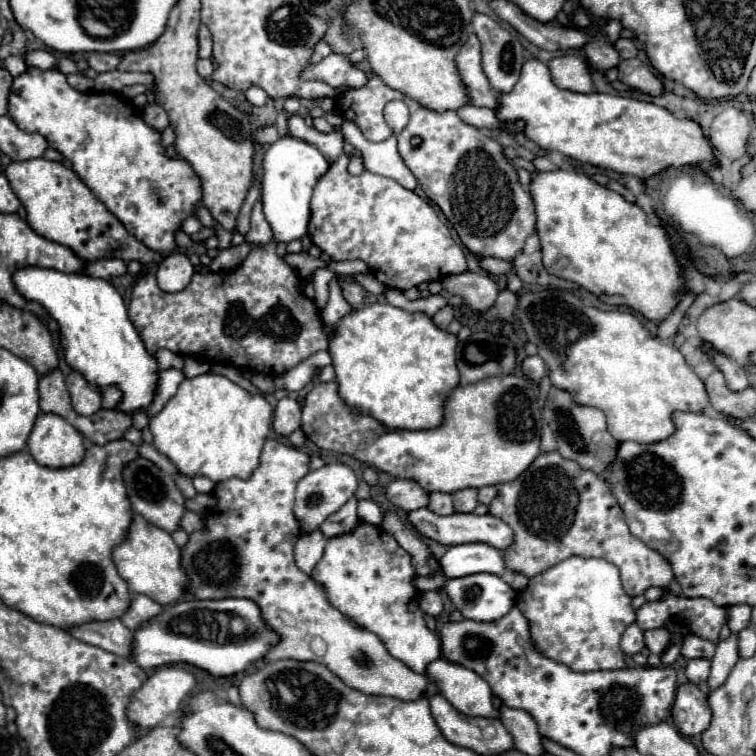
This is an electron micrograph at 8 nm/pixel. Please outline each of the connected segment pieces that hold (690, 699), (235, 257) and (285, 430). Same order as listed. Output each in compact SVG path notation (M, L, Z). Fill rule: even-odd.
M684 683L676 689L672 719L678 731L686 737L700 735L710 727L712 711L708 707L708 699L694 683Z
M236 245L236 247L228 247L228 249L220 249L218 255L212 259L210 269L214 273L218 271L230 271L234 267L238 267L248 255L248 247L246 245Z
M284 397L274 409L274 431L278 435L290 435L296 429L300 429L300 403Z

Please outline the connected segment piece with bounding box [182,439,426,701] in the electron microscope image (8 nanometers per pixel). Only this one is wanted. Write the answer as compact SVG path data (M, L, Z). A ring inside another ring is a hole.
M268 439L266 445L264 445L264 449L262 449L262 461L260 461L258 469L252 473L250 479L246 479L246 481L242 481L242 479L228 479L228 481L216 483L216 487L214 487L216 511L212 511L212 513L206 515L206 529L202 527L200 531L190 533L188 543L182 547L182 569L184 569L184 573L186 573L188 579L190 579L190 583L188 583L188 593L194 595L196 599L226 599L226 597L234 597L234 599L250 599L250 601L254 601L254 603L260 607L260 611L262 611L264 623L266 623L266 625L278 635L278 639L280 639L276 645L272 645L272 647L268 649L268 653L264 655L264 661L276 661L276 659L316 661L316 663L326 665L334 675L338 675L342 681L346 681L346 685L350 685L352 689L358 689L358 691L362 691L362 693L370 693L370 695L388 695L388 697L396 697L396 699L402 699L402 701L414 701L414 699L418 699L418 697L422 695L422 691L426 689L426 677L420 675L420 673L414 673L414 671L406 669L406 665L402 665L402 661L394 661L394 657L390 657L390 653L386 653L386 647L382 645L382 641L380 641L378 637L374 637L374 633L364 631L362 627L354 625L354 621L350 621L348 617L342 617L342 613L338 613L338 609L334 609L334 607L326 601L326 595L322 593L322 585L318 585L310 575L302 573L302 571L294 565L294 543L296 543L296 539L302 535L300 523L298 523L298 519L294 517L294 491L296 491L298 481L310 471L308 463L310 463L310 457L308 457L306 453L298 451L298 449L292 447L292 445L284 445L284 443L276 441L276 439ZM316 637L320 637L320 639L326 643L326 651L324 651L322 655L316 655L316 653L310 649L310 645L312 645L312 641L314 641Z

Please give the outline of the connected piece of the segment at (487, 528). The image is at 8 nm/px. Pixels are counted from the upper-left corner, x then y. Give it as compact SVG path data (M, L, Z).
M418 509L414 513L408 513L408 519L410 523L424 535L424 537L430 537L442 545L460 545L460 543L474 543L474 541L480 541L480 543L488 543L488 545L494 545L496 549L504 551L512 545L514 541L514 531L510 525L506 525L502 519L494 517L494 515L474 515L474 513L454 513L450 517L442 517L442 515L436 515L432 513L430 509Z

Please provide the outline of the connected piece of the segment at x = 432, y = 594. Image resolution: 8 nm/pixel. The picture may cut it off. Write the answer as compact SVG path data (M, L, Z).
M424 591L422 593L422 597L420 597L420 609L426 615L430 615L430 617L436 619L442 613L442 607L444 607L444 603L442 603L442 597L440 597L438 591Z

